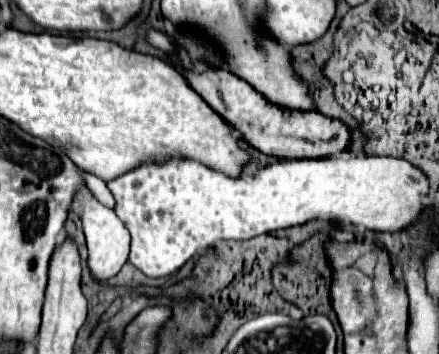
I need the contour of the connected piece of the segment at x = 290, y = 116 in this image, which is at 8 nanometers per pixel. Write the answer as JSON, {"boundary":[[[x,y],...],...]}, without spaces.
{"boundary":[[[207,70],[203,74],[187,72],[187,80],[195,92],[255,150],[275,158],[321,158],[343,152],[349,144],[349,132],[339,120],[331,120],[319,112],[297,112],[267,102],[251,84],[227,70]]]}

